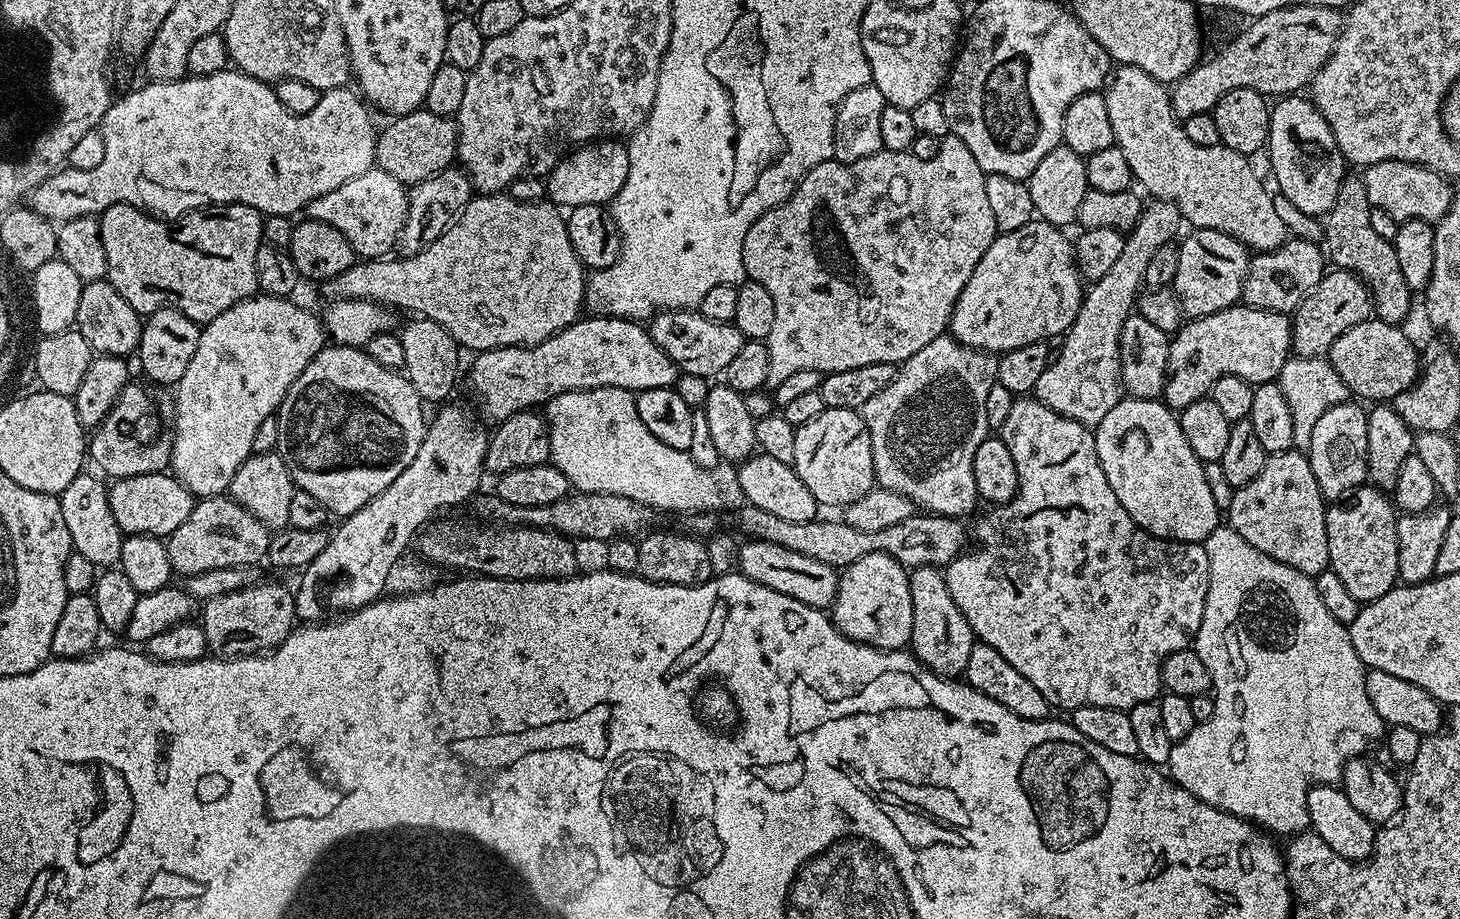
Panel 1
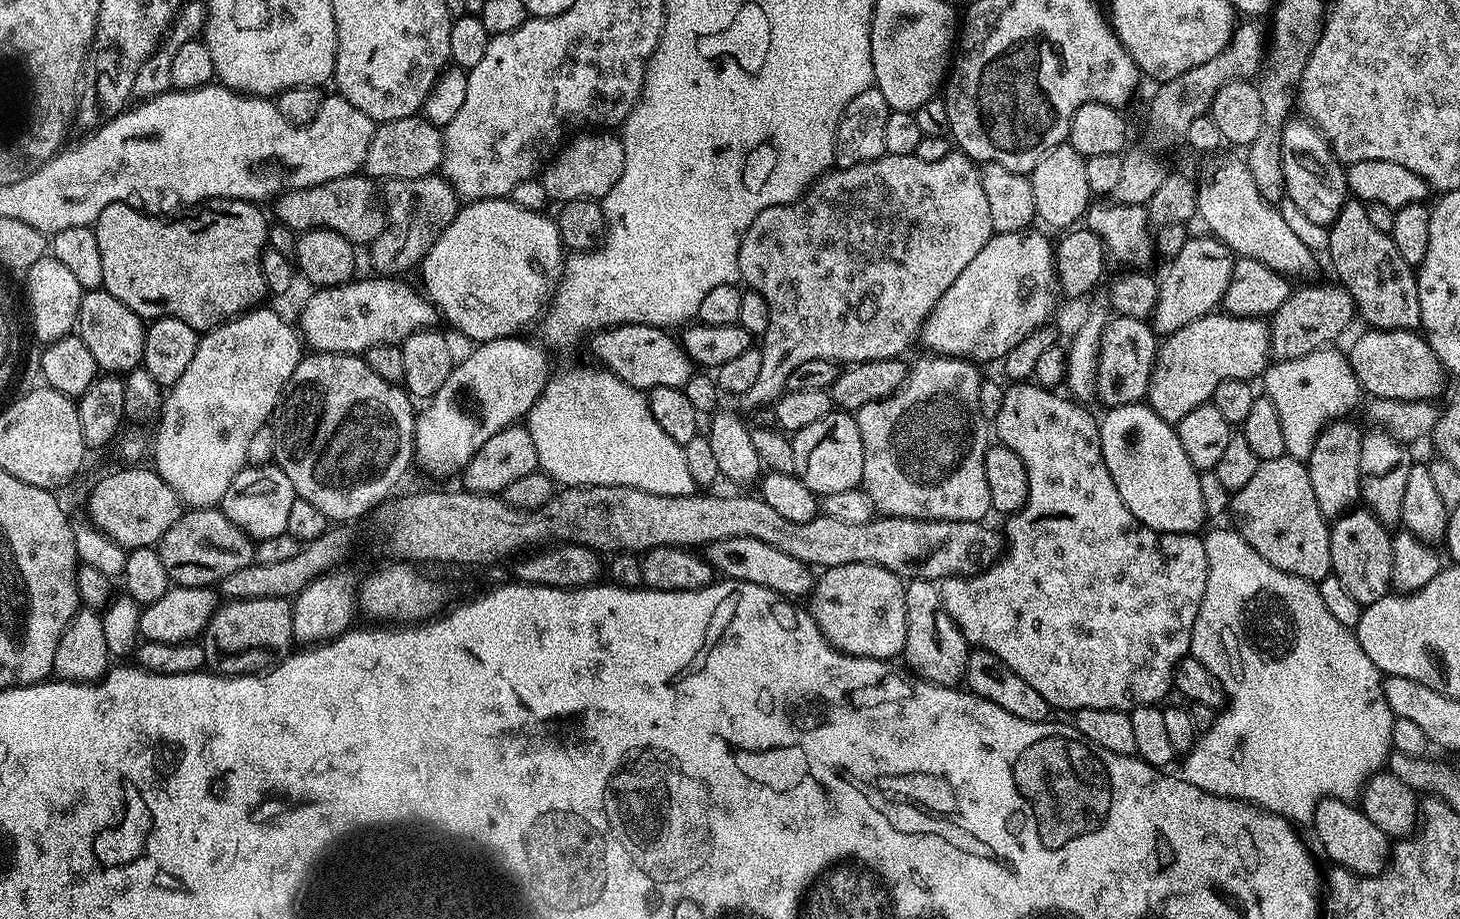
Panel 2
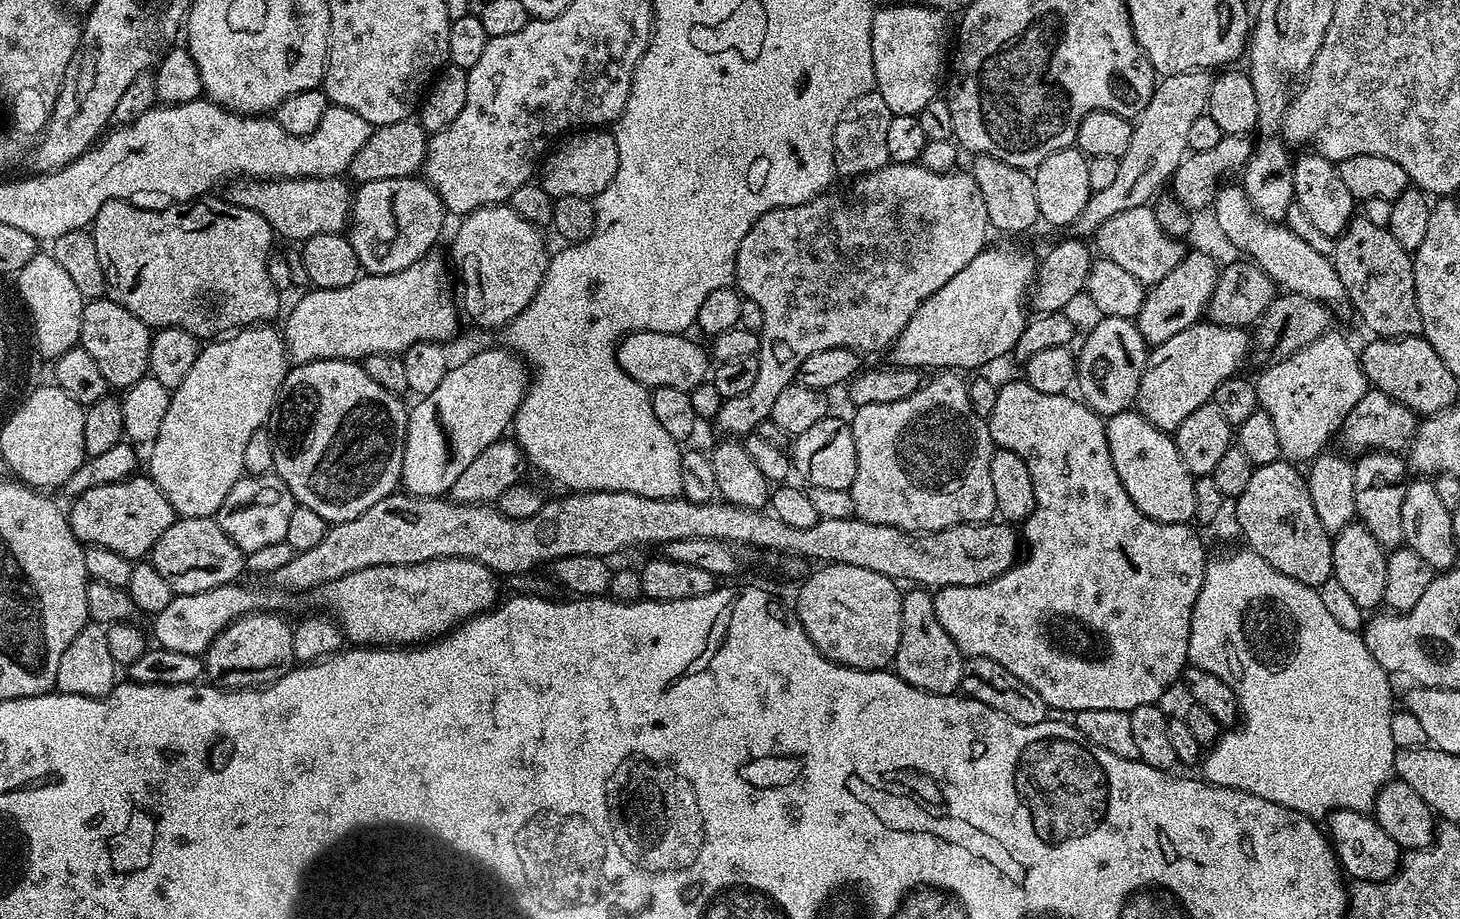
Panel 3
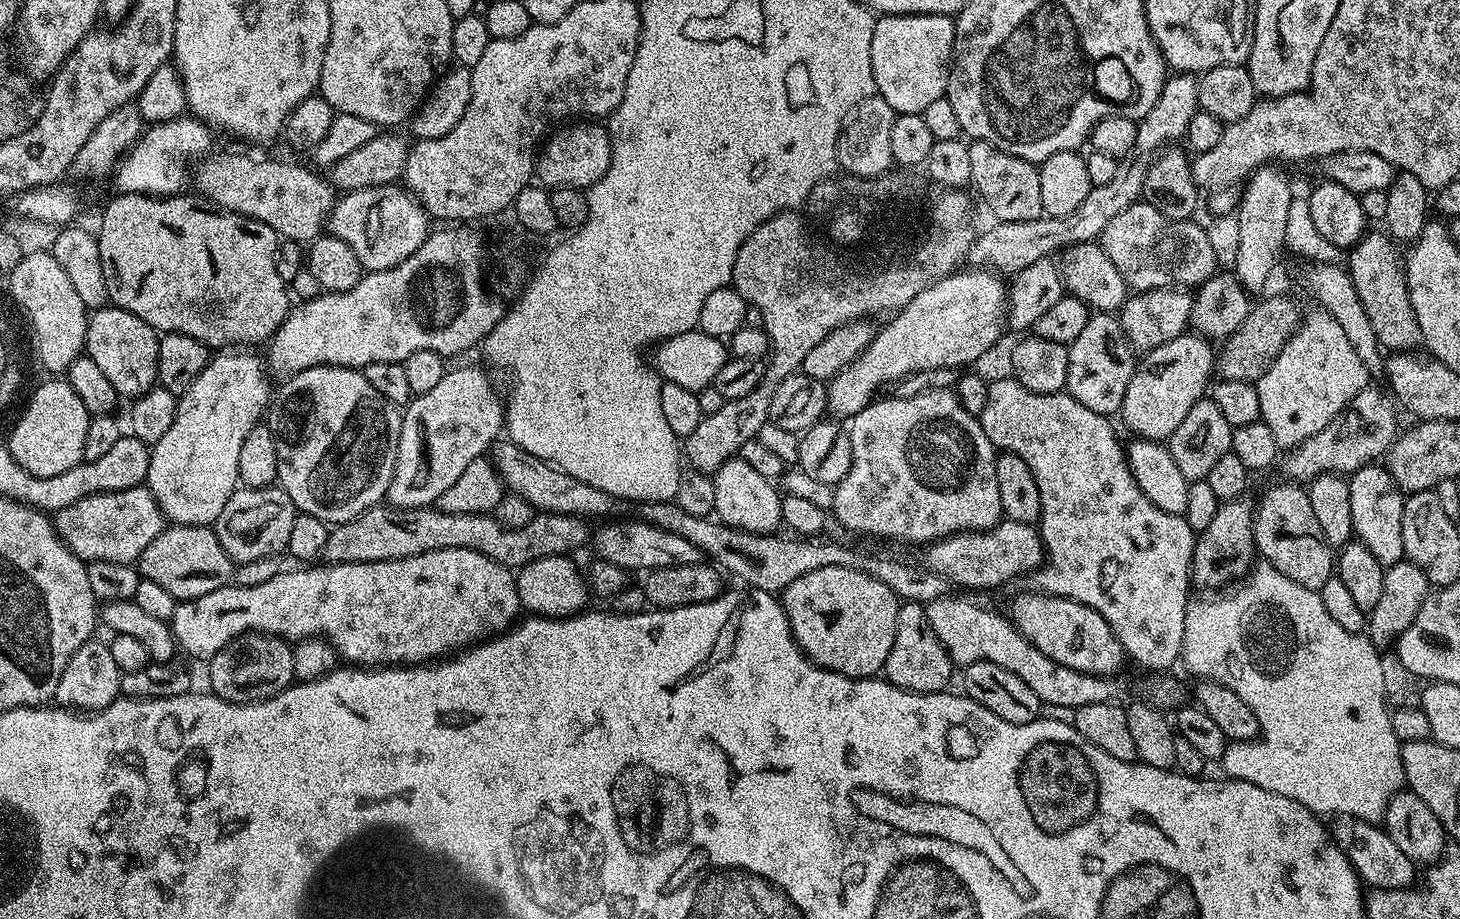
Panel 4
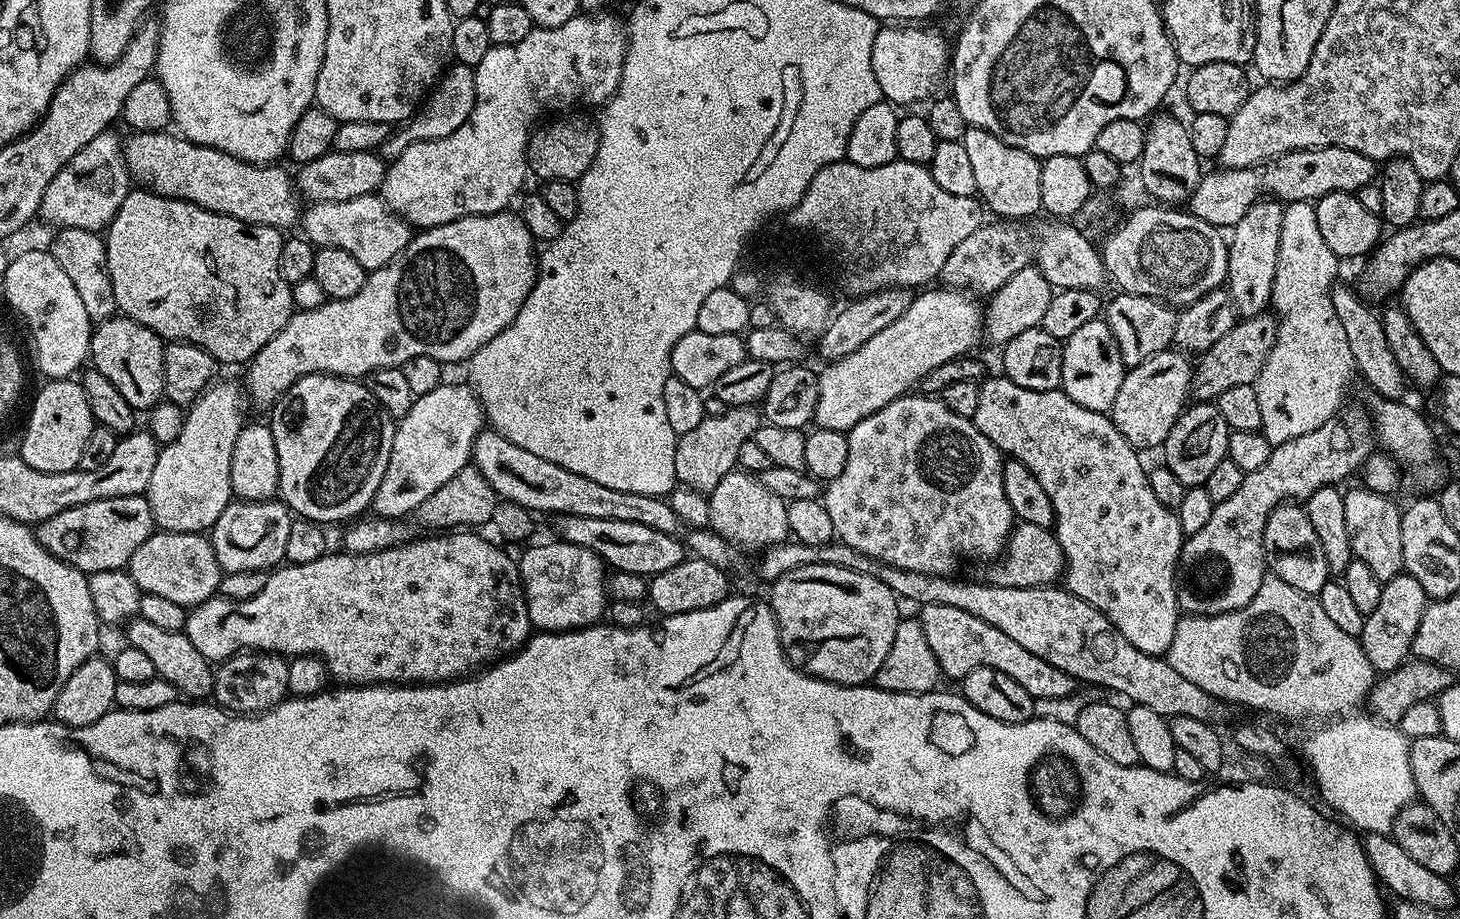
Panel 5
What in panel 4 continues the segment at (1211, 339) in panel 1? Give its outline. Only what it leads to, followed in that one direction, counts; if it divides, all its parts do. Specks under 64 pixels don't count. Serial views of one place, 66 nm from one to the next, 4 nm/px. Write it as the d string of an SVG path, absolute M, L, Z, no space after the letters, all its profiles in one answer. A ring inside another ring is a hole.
M1185 334L1158 346L1154 351L1147 353L1148 360L1137 367L1130 378L1130 386L1126 386L1126 398L1122 398L1122 406L1118 413L1119 419L1124 419L1124 424L1133 433L1133 437L1141 440L1167 441L1169 436L1178 430L1179 424L1190 414L1190 410L1198 401L1205 399L1210 388L1210 381L1214 376L1217 353L1212 352L1213 345L1203 336Z

